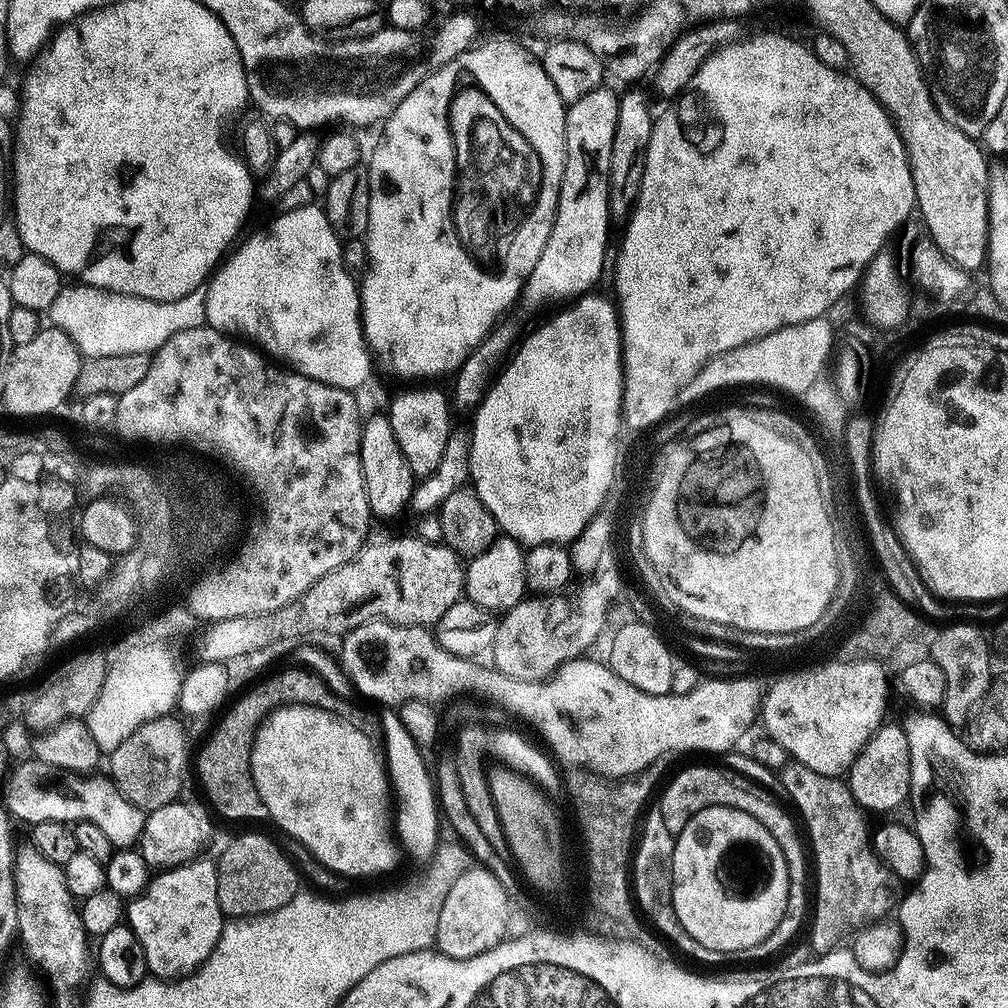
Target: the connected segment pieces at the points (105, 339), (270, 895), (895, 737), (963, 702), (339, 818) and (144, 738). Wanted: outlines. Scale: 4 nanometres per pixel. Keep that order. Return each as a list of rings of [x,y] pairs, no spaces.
[[[73,283],[73,288],[61,287],[58,298],[54,298],[50,309],[51,323],[63,330],[76,344],[81,357],[110,358],[111,356],[126,356],[140,354],[148,356],[154,354],[174,334],[182,330],[194,330],[205,323],[204,292],[191,292],[186,298],[178,298],[174,302],[154,302],[143,300],[137,296],[118,296],[110,292],[103,292],[100,288],[92,288],[88,284]]]
[[[258,832],[242,834],[225,848],[216,860],[216,877],[218,906],[228,918],[261,916],[278,910],[278,906],[286,906],[302,888],[297,865],[295,868],[274,841]]]
[[[885,722],[868,739],[866,746],[854,758],[846,773],[846,783],[852,796],[861,808],[872,812],[892,812],[900,803],[909,799],[910,752],[912,748],[906,740],[901,723]]]
[[[948,624],[933,638],[927,655],[938,666],[938,670],[942,670],[942,678],[946,678],[946,694],[942,708],[945,718],[950,722],[948,724],[965,725],[970,713],[992,687],[993,653],[990,651],[989,637],[987,640],[983,630],[976,624]]]
[[[286,704],[273,707],[268,715],[259,721],[252,738],[248,768],[252,771],[252,781],[268,811],[267,819],[273,820],[286,835],[293,836],[298,843],[304,844],[305,853],[309,857],[321,861],[332,874],[337,872],[340,876],[376,876],[379,872],[390,871],[396,864],[398,844],[393,833],[388,833],[388,826],[390,830],[390,808],[388,812],[388,800],[386,797],[380,796],[380,779],[385,779],[386,764],[379,755],[376,757],[376,748],[372,743],[374,743],[373,737],[362,734],[362,730],[358,730],[349,720],[341,720],[333,712],[311,704]]]
[[[169,714],[147,720],[107,757],[110,779],[131,804],[143,808],[145,813],[173,803],[184,788],[184,771],[190,768],[190,752],[188,756],[184,728],[174,717]]]

